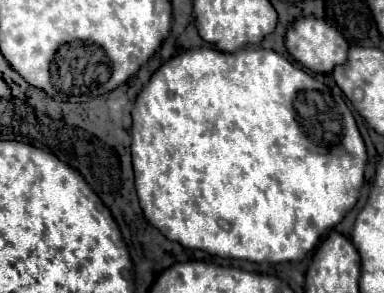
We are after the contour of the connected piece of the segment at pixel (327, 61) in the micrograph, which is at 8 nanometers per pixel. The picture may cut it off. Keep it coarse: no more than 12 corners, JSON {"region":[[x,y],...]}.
{"region":[[323,18],[295,20],[287,52],[329,74],[347,60],[347,40]]}

